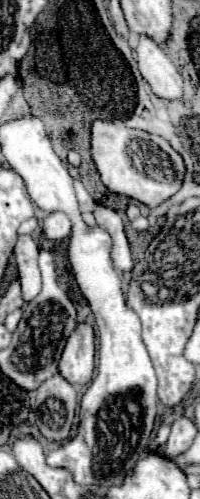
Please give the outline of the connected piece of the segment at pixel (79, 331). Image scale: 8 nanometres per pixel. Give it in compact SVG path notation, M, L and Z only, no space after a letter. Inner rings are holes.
M79 323L69 335L63 349L59 371L73 385L91 383L93 375L93 355L95 355L95 333L89 323Z

